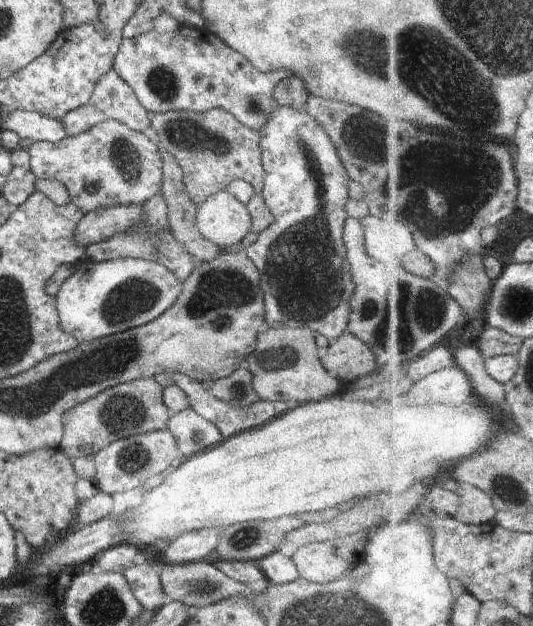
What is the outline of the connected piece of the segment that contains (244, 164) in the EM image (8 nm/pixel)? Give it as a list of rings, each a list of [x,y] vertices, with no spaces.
[[[213,108],[201,113],[197,113],[194,111],[168,111],[165,113],[153,113],[148,112],[148,118],[150,126],[154,128],[154,132],[156,132],[156,136],[158,136],[159,145],[162,150],[165,150],[166,153],[170,153],[172,158],[178,163],[178,166],[182,169],[183,172],[183,187],[187,192],[188,196],[192,199],[195,205],[199,205],[200,203],[208,200],[210,196],[218,191],[222,191],[230,184],[232,181],[235,180],[242,180],[246,181],[250,186],[252,186],[253,191],[256,193],[260,193],[263,191],[264,188],[264,175],[265,170],[263,164],[261,163],[261,148],[259,143],[259,132],[251,129],[250,127],[244,126],[239,120],[236,120],[234,116],[232,116],[229,112],[219,108]]]

